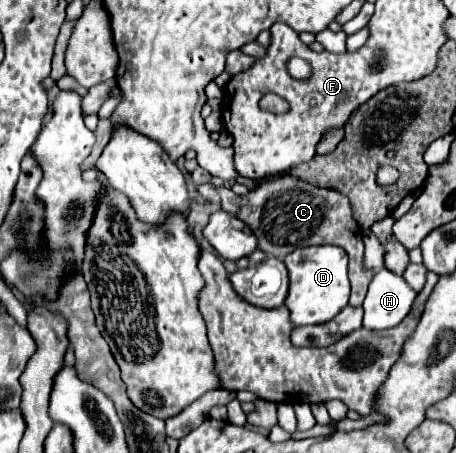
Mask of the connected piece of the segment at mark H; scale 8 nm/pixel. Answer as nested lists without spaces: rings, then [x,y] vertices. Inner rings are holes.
[[[380,269],[370,281],[368,295],[364,299],[362,327],[370,331],[382,331],[396,327],[408,313],[416,299],[416,293],[404,283],[402,277]]]

